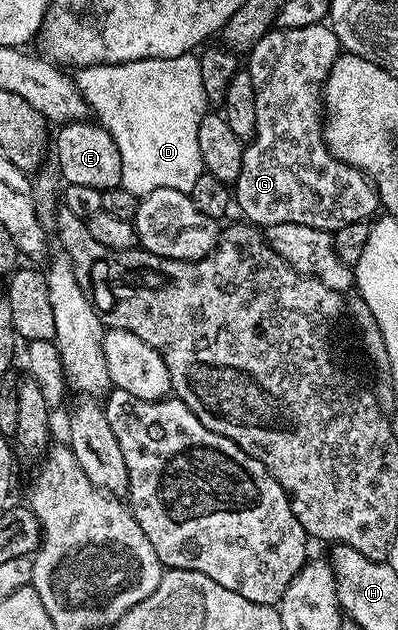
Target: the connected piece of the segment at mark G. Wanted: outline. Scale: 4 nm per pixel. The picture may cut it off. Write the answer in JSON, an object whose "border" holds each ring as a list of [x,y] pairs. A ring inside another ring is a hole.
{"border":[[[317,23],[307,27],[271,29],[249,52],[248,70],[256,93],[256,133],[243,150],[240,177],[233,186],[232,195],[237,210],[239,207],[247,215],[245,218],[259,228],[295,223],[333,233],[344,225],[369,220],[369,215],[379,210],[378,192],[370,180],[356,168],[341,163],[330,154],[320,132],[319,116],[318,119],[314,116],[314,91],[310,88],[310,82],[318,74],[323,74],[322,58],[326,55],[326,46],[334,42],[331,28]]]}

